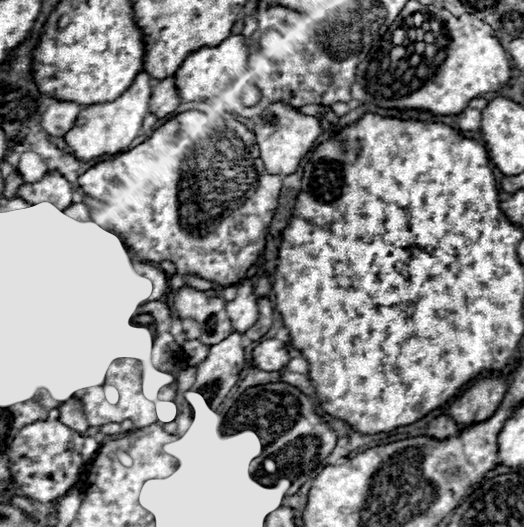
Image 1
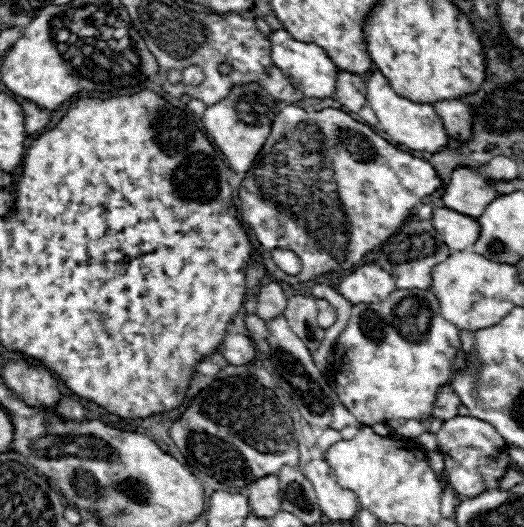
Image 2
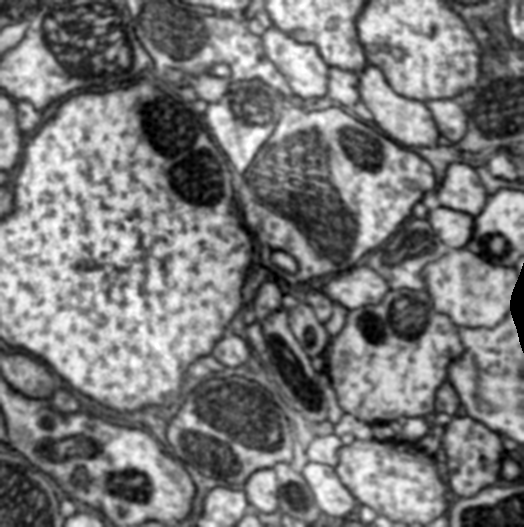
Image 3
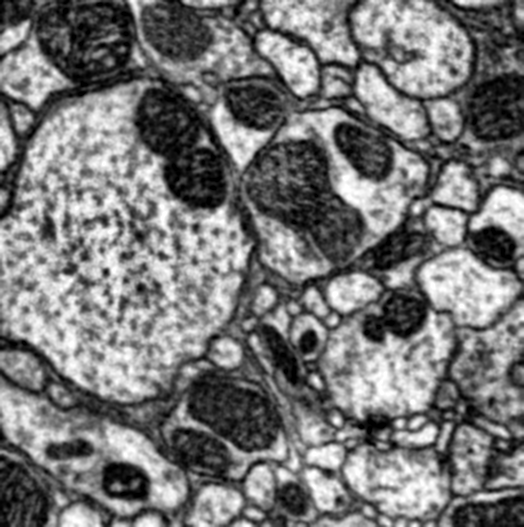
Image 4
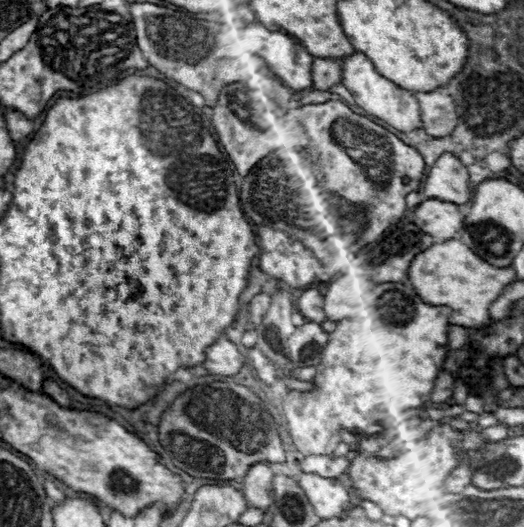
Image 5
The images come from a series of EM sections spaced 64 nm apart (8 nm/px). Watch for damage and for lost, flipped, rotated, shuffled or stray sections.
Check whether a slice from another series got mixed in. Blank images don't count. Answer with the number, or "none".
none

